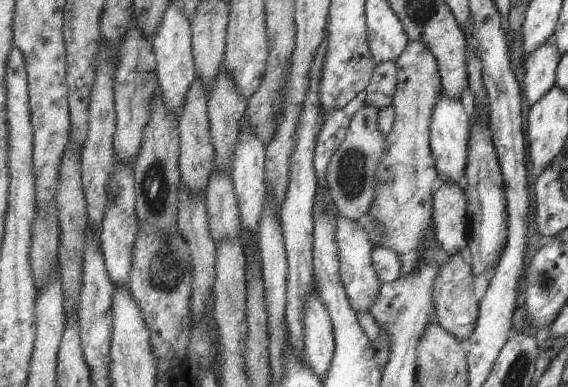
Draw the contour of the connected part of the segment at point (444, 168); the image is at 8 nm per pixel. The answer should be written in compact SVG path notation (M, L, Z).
M442 93L434 103L428 127L428 146L434 161L437 177L443 181L462 183L465 167L466 141L470 128L470 116L464 112L461 101Z

